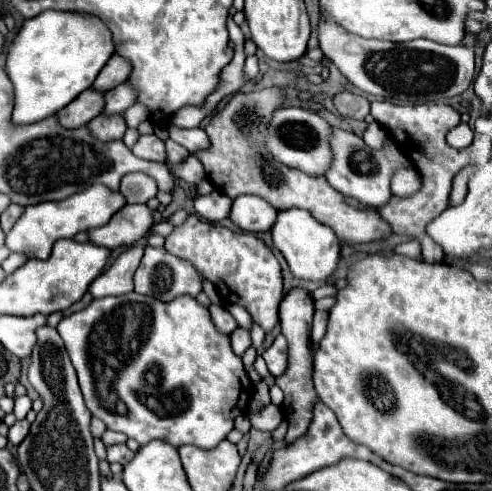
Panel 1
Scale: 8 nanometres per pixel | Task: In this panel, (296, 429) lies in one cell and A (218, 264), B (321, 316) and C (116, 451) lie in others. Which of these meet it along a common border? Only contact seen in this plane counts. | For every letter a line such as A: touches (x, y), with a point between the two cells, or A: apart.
A: touches (278, 309)
B: touches (311, 326)
C: apart

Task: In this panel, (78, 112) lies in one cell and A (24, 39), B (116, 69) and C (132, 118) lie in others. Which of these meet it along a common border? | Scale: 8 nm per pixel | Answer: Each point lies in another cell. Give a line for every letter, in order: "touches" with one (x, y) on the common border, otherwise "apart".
A: touches (72, 100)
B: touches (96, 90)
C: apart

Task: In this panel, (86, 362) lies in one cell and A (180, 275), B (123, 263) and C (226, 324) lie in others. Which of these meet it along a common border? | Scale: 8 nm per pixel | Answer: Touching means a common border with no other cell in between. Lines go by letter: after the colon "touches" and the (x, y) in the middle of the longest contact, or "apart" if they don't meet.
A: touches (163, 300)
B: touches (113, 295)
C: touches (215, 324)

